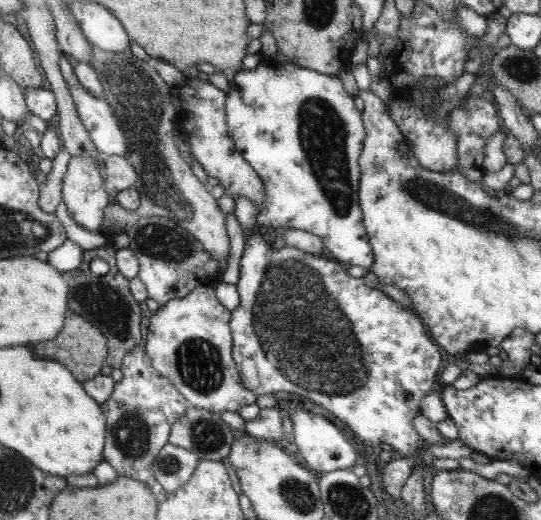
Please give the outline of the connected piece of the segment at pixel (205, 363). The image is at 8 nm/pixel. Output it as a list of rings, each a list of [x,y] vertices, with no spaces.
[[[206,285],[191,290],[191,292],[183,298],[174,298],[174,300],[171,300],[168,304],[160,307],[150,320],[149,335],[147,335],[147,342],[145,344],[147,356],[151,359],[151,364],[155,367],[155,370],[158,371],[158,374],[163,376],[166,380],[169,380],[171,385],[179,392],[179,394],[186,398],[193,408],[203,409],[214,413],[223,413],[227,412],[227,410],[229,410],[229,412],[237,412],[240,408],[243,408],[243,406],[255,403],[258,398],[253,392],[250,392],[250,390],[243,387],[241,381],[242,377],[240,376],[239,369],[232,357],[231,348],[233,348],[233,339],[230,329],[231,314],[232,313],[229,310],[221,305],[213,288]]]

